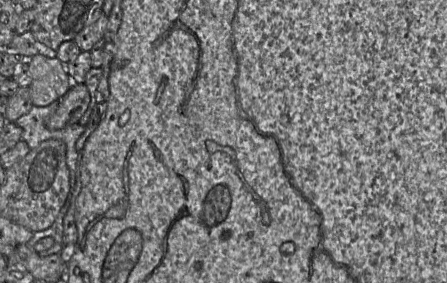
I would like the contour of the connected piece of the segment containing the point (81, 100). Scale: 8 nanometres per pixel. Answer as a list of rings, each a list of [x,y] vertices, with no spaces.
[[[76,84],[59,99],[57,110],[46,118],[50,131],[61,130],[79,122],[90,103],[90,93],[85,84]]]

